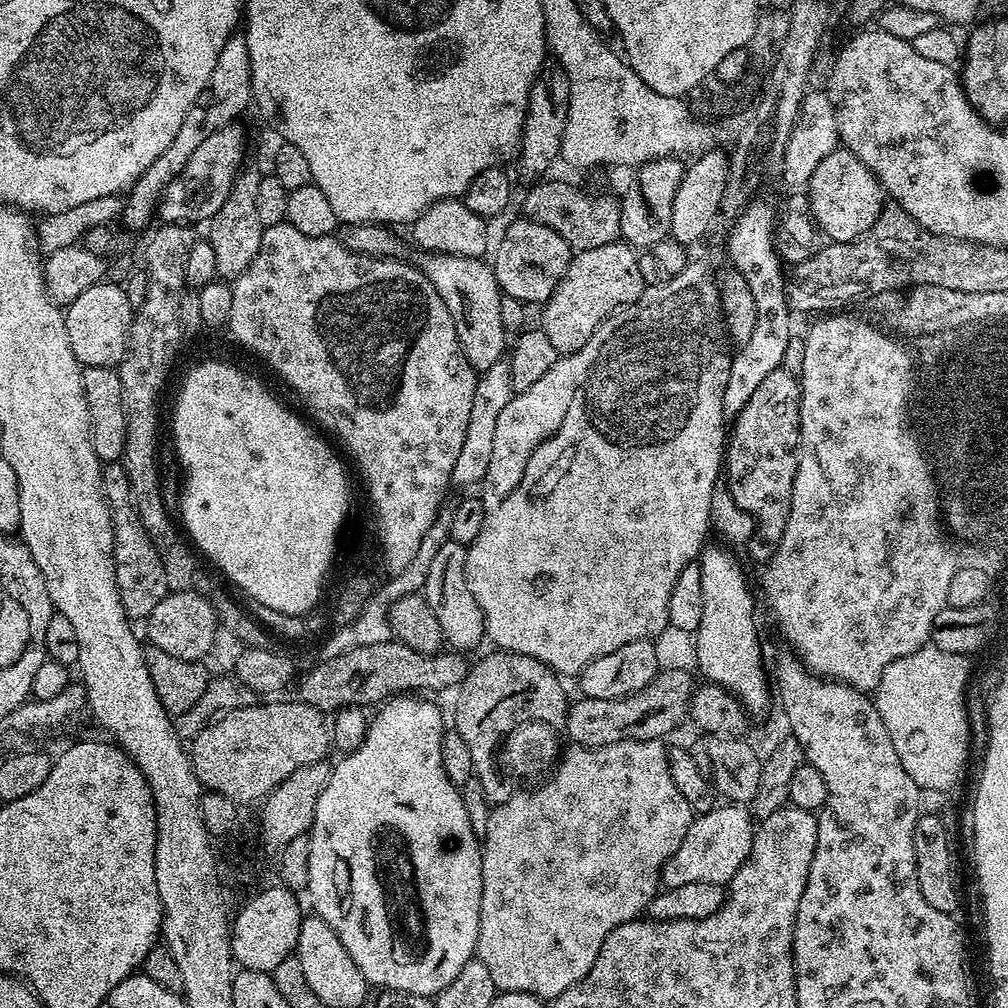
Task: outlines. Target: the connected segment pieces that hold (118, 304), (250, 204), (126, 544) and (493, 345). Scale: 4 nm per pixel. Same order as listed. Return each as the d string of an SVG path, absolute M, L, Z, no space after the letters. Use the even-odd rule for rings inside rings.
M101 282L82 290L74 302L67 305L64 312L66 322L66 334L70 338L70 350L76 355L81 365L89 368L116 368L120 359L124 357L124 351L128 349L128 331L132 325L134 309L130 298L126 298L123 287L111 282Z
M241 170L237 174L233 186L230 187L226 202L212 219L207 221L206 238L214 246L214 258L218 262L216 274L225 281L235 281L237 276L242 275L250 266L250 262L254 262L254 258L262 246L262 234L266 226L258 218L258 206L256 205L261 179L261 173Z
M108 462L102 468L102 487L112 510L112 533L114 534L114 562L116 563L116 581L118 582L118 594L122 598L122 606L126 610L129 620L133 622L143 621L162 602L162 598L168 595L170 589L166 582L166 570L158 550L152 545L152 540L146 534L146 530L140 524L136 513L136 507L132 504L132 498L128 491L128 476L124 473L123 463Z
M424 252L422 258L424 261L419 261L418 264L420 273L428 279L430 286L434 286L434 290L438 290L438 298L446 302L446 310L450 310L458 342L470 366L477 374L490 370L494 362L503 360L506 356L502 293L492 272L491 263L475 256L455 256L441 252Z

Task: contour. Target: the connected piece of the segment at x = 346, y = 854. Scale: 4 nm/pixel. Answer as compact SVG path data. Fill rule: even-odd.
M401 694L379 705L377 716L371 717L368 733L362 746L335 761L330 782L318 798L314 822L310 829L309 884L306 896L312 899L311 911L323 918L326 926L338 934L338 942L346 946L346 954L354 958L354 966L362 970L369 985L389 992L409 992L429 998L435 997L476 956L476 943L480 937L480 907L482 906L482 844L470 826L461 789L446 778L442 766L442 738L446 731L444 716L428 700L419 700L416 694Z

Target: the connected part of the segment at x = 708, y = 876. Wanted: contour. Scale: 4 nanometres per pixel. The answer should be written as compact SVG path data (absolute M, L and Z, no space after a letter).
M731 802L721 803L711 808L709 812L701 812L693 819L690 830L686 830L686 838L682 838L682 846L674 850L672 857L664 864L662 884L665 889L687 886L690 882L714 882L715 884L727 885L738 874L742 862L752 849L754 835L754 817L747 807Z

